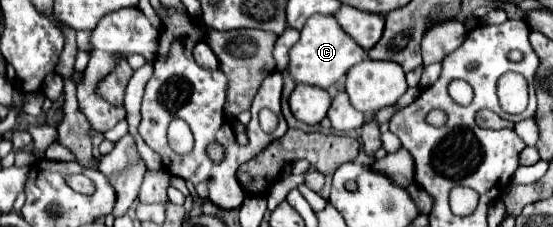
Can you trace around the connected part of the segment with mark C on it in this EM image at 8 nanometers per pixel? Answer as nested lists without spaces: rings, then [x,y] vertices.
[[[311,16],[307,24],[301,30],[299,42],[289,50],[289,64],[287,72],[297,84],[307,86],[319,86],[327,90],[331,84],[335,84],[351,66],[359,64],[363,60],[363,48],[357,46],[357,42],[347,36],[337,20],[333,16]]]

